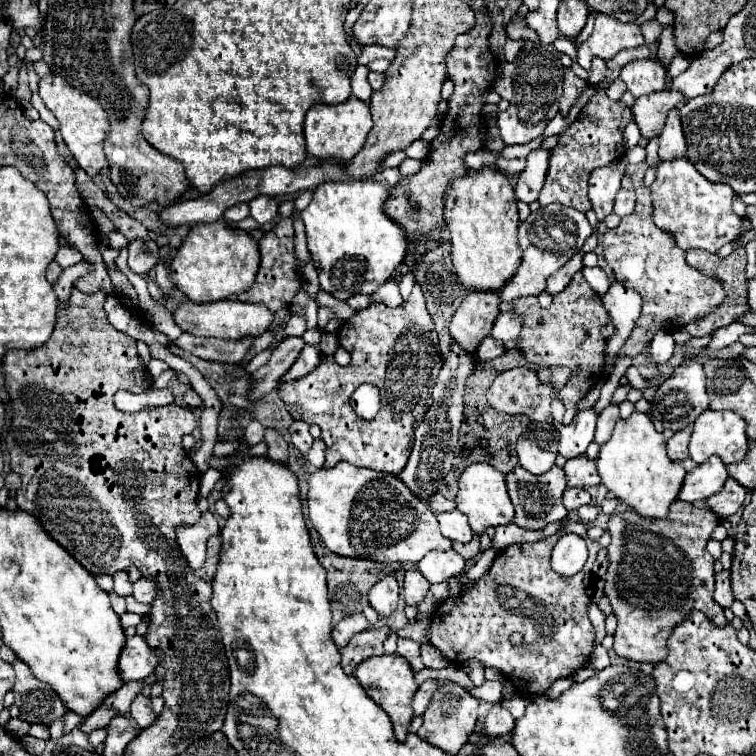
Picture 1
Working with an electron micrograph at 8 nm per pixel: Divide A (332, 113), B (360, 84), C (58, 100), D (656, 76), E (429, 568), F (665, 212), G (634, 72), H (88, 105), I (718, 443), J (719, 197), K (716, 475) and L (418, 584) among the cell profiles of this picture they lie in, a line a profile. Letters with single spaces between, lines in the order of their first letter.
A
B
C H
D G
E
F J
I
K
L

